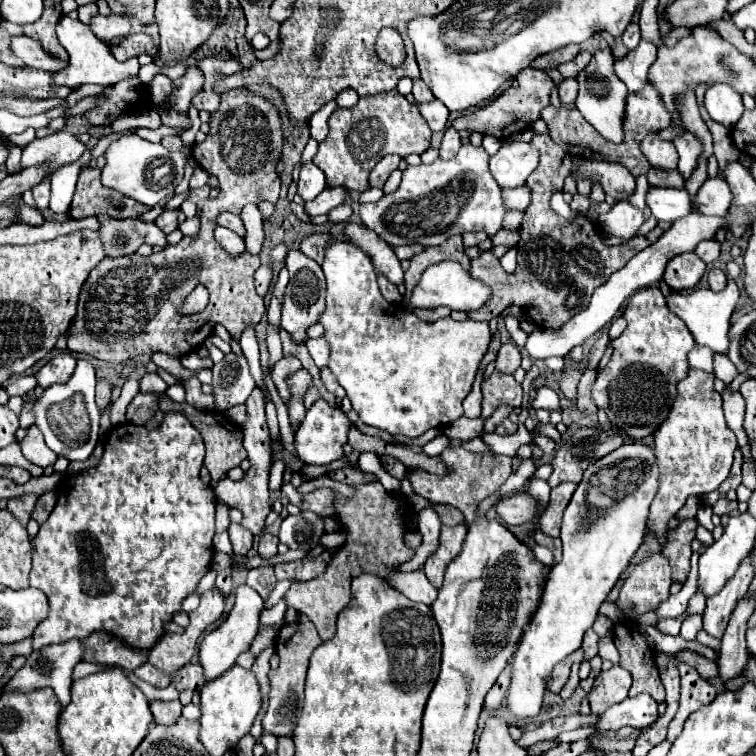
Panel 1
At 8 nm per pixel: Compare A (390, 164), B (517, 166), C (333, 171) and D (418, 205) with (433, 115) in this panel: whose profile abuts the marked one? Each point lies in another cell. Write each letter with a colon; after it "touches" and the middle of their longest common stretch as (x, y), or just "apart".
A: apart
B: apart
C: touches (423, 117)
D: apart

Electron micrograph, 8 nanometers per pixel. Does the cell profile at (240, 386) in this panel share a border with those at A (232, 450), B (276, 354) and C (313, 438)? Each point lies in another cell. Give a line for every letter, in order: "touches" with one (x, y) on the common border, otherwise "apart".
A: touches (220, 411)
B: apart
C: apart

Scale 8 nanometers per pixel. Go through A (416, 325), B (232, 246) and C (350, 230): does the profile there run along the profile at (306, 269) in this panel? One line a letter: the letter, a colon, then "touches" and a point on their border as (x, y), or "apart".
A: touches (325, 292)
B: apart
C: apart

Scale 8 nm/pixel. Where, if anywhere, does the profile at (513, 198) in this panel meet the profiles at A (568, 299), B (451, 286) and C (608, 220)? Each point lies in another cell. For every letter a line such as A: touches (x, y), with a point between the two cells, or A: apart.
A: touches (531, 196)
B: apart
C: apart

